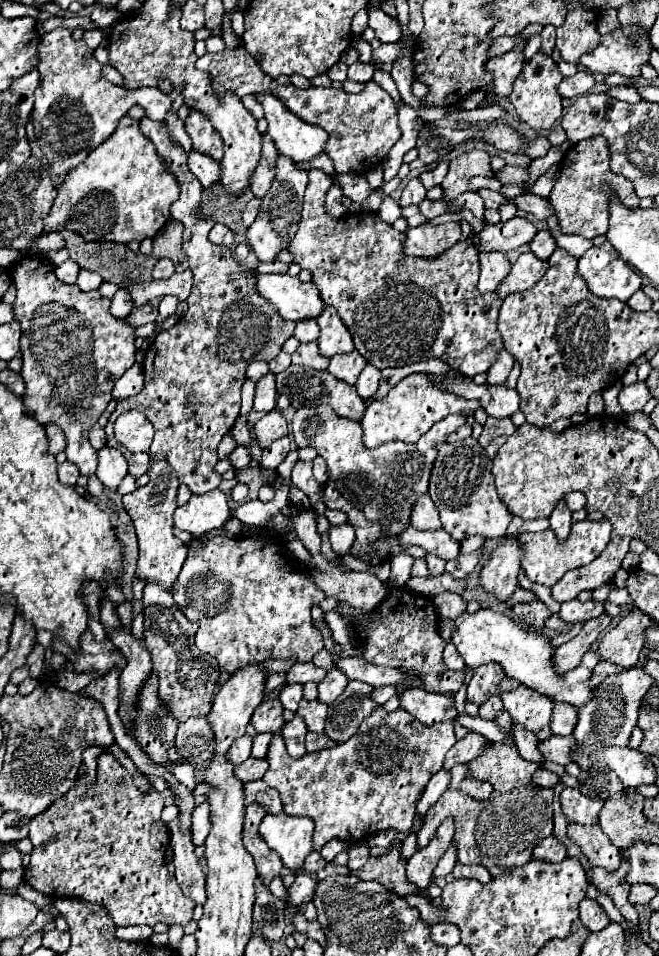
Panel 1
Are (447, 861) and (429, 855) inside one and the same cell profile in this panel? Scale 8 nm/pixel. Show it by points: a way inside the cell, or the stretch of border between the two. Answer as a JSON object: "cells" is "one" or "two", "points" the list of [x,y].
{"cells":"two","points":[[434,878],[433,871],[435,870],[435,867],[437,866],[439,859],[445,854],[445,851],[449,848],[449,845],[453,841]]}

